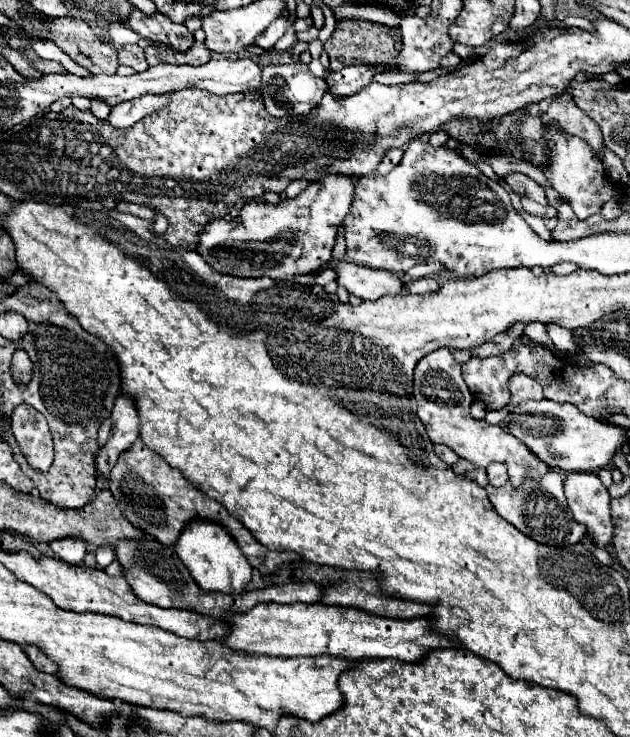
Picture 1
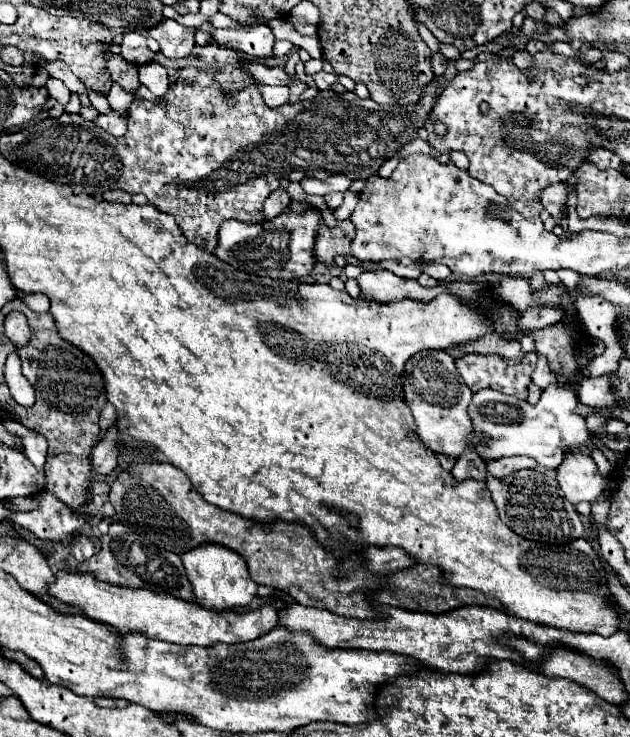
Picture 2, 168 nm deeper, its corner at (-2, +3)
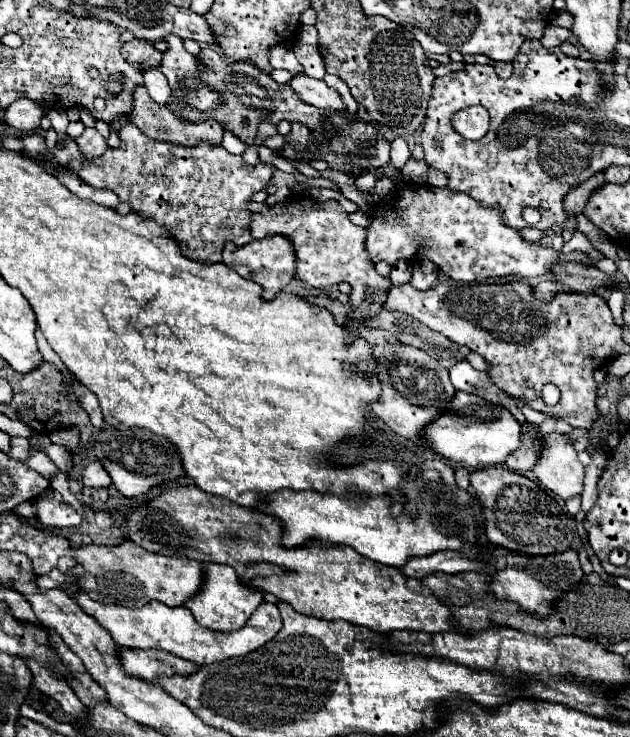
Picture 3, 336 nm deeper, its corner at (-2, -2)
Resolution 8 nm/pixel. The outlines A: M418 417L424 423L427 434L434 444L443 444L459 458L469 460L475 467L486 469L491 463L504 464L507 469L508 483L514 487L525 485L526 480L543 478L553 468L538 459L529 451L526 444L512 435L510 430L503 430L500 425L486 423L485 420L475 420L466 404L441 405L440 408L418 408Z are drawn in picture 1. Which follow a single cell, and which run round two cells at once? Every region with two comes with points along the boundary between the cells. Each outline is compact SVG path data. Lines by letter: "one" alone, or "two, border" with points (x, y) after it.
A: one

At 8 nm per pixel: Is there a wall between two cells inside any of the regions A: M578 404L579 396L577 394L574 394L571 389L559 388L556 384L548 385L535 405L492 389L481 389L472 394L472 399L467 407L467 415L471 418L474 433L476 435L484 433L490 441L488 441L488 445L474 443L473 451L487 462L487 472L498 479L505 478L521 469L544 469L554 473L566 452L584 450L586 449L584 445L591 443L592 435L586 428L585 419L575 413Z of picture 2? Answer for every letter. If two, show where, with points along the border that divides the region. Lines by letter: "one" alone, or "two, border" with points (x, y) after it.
A: two, border (486, 461), (504, 456), (527, 455), (534, 459), (540, 468)

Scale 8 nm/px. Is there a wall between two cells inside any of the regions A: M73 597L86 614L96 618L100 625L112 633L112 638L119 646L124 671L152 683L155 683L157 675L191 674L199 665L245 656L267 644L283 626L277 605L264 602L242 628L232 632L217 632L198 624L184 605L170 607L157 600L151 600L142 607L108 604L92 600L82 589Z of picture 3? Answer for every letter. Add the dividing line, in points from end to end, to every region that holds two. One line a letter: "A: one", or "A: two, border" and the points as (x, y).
A: two, border (119, 647), (163, 649), (198, 665)

